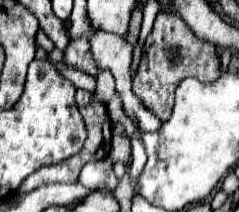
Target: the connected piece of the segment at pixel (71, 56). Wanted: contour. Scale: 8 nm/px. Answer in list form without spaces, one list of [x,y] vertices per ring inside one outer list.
[[[80,35],[80,37],[72,37],[66,51],[64,51],[64,65],[76,67],[84,73],[88,73],[90,77],[98,75],[98,63],[92,59],[90,55],[90,39],[88,35]]]

